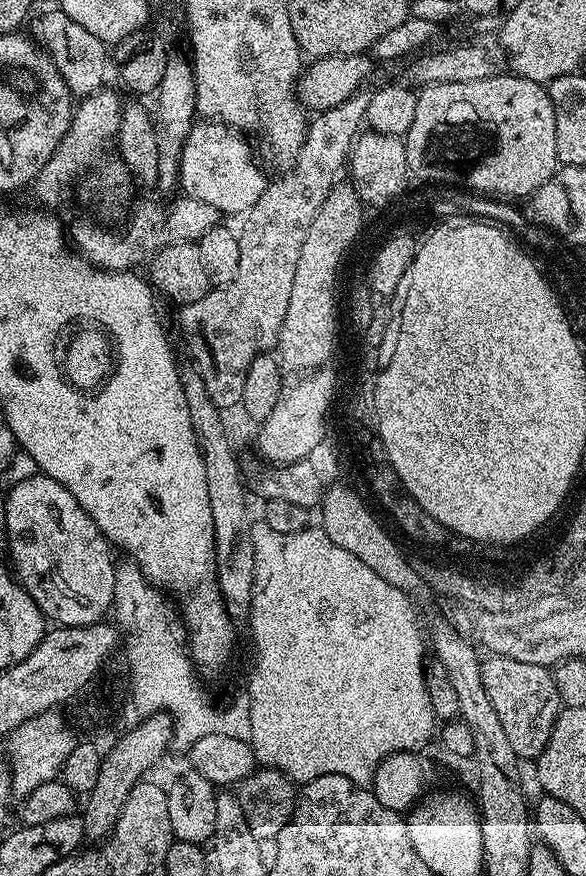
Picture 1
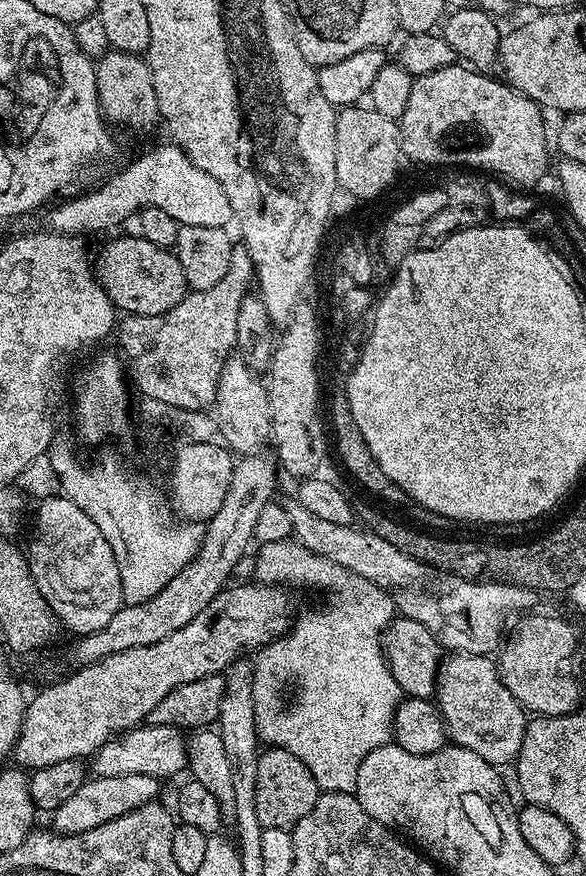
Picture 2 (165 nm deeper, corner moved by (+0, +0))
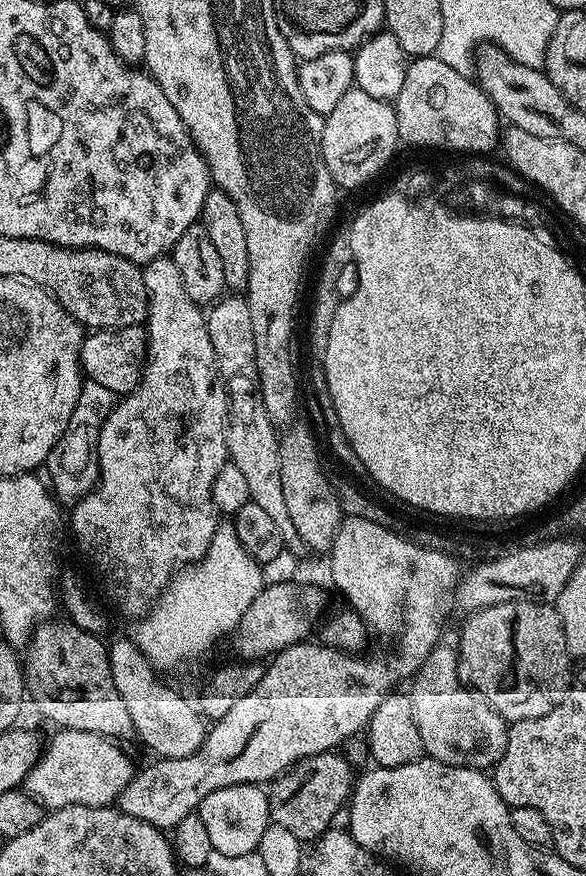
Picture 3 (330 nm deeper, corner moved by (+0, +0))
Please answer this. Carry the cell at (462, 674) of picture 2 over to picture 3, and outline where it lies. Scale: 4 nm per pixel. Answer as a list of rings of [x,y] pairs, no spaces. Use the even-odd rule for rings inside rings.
[[[444,642],[437,644],[426,658],[426,662],[422,662],[422,666],[410,680],[414,723],[421,738],[423,755],[429,760],[437,760],[459,768],[491,769],[506,750],[509,721],[500,717],[485,700],[480,699],[477,693],[462,683],[457,649],[447,648],[446,644]]]

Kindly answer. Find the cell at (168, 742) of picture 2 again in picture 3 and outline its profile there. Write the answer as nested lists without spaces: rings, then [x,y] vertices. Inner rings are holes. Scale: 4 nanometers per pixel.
[[[61,728],[53,731],[53,733],[52,741],[49,744],[47,741],[46,747],[41,751],[39,760],[28,771],[26,791],[48,810],[65,808],[75,804],[78,806],[90,806],[91,808],[103,808],[119,801],[122,790],[134,775],[132,760],[120,749],[123,747],[107,736],[94,734],[86,730]]]

